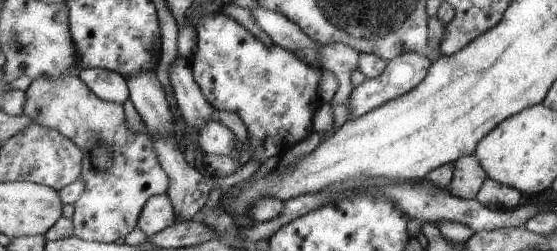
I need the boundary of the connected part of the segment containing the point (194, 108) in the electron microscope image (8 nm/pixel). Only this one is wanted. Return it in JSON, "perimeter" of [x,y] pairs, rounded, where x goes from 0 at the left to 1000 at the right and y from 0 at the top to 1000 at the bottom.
{"perimeter":[[[314,223],[300,275],[303,339],[318,426],[338,514],[361,514],[390,442],[364,390],[354,331],[346,323],[343,267],[334,235]]]}

